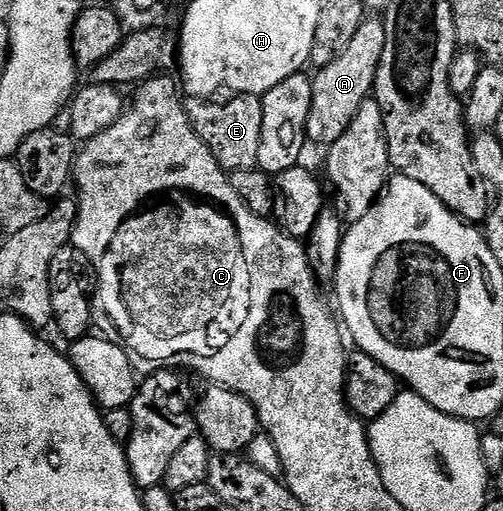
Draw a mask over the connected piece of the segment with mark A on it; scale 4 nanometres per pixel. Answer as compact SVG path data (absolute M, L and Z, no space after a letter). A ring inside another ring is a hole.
M377 16L366 17L359 32L355 32L355 40L351 40L351 44L347 44L347 48L343 48L343 52L336 58L328 59L322 65L325 67L315 74L311 116L307 118L305 129L310 143L318 142L323 148L329 148L333 142L338 141L347 128L351 127L351 122L355 119L363 102L369 100L374 93L377 74L387 58L391 30L390 27L388 30L379 19L373 17Z

